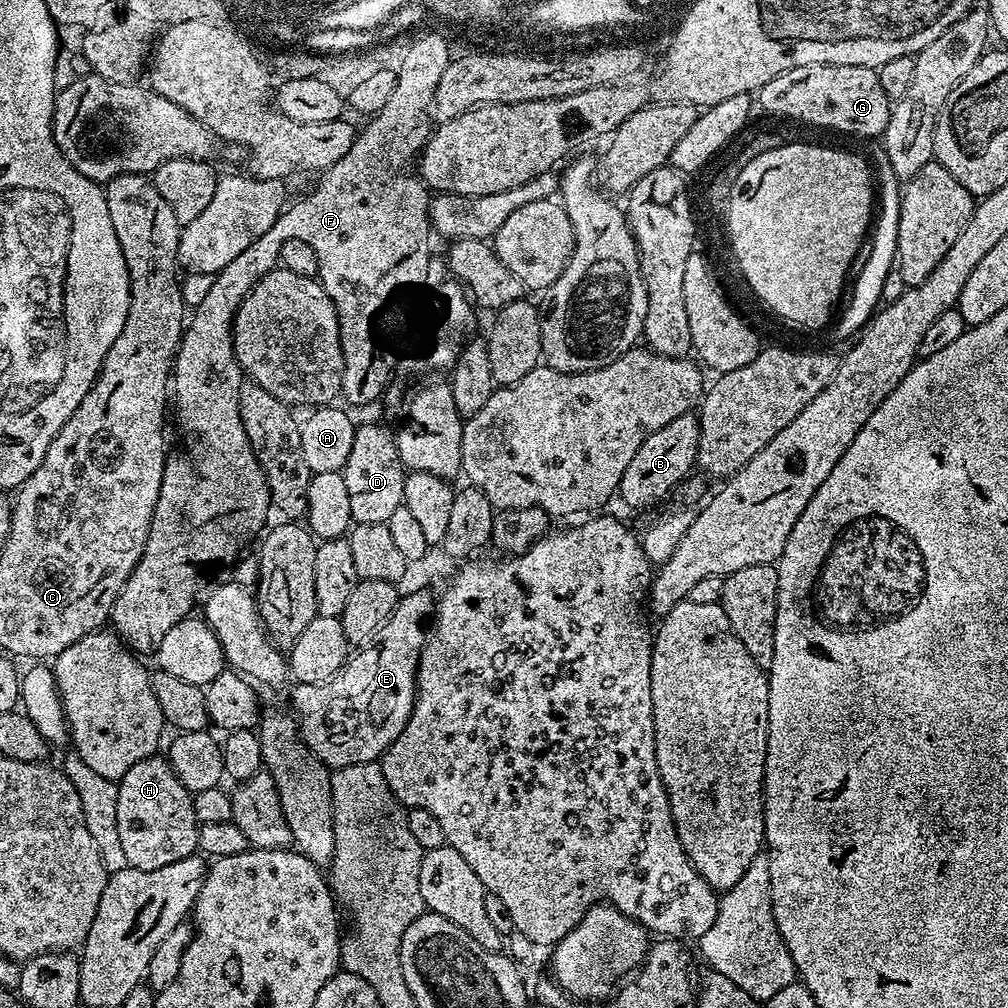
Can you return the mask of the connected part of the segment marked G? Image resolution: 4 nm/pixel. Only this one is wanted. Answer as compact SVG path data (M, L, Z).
M837 64L794 66L794 70L786 70L770 78L770 82L759 90L758 104L772 116L789 116L804 124L817 124L820 128L833 128L836 132L853 132L856 136L876 138L883 137L893 107L886 90L882 90L877 69Z

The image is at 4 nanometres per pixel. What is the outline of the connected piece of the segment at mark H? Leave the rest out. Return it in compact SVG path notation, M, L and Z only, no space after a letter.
M163 755L134 762L118 781L118 838L126 853L128 867L158 870L197 851L201 823L194 812L193 793L176 776Z

